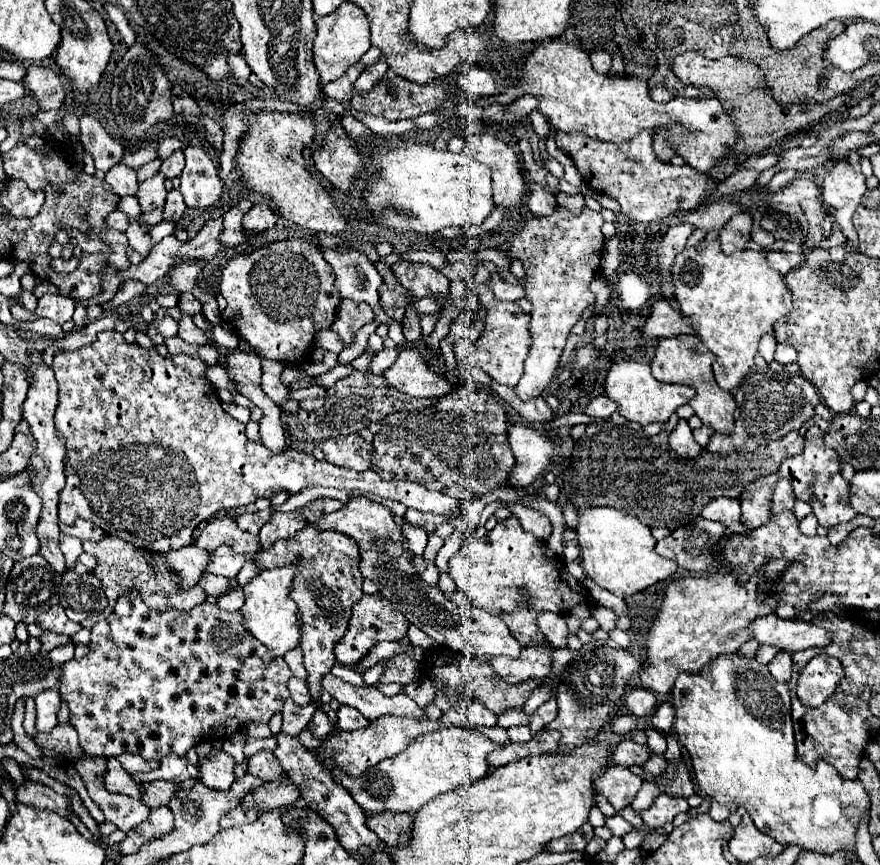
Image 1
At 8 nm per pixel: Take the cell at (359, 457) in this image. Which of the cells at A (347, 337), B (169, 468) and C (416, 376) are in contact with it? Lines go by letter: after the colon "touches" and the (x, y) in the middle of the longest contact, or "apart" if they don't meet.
A: apart
B: touches (345, 467)
C: apart

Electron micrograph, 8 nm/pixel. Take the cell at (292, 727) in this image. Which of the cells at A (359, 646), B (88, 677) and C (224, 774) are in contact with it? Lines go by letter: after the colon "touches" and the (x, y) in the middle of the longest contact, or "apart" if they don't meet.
A: apart
B: touches (284, 704)
C: apart

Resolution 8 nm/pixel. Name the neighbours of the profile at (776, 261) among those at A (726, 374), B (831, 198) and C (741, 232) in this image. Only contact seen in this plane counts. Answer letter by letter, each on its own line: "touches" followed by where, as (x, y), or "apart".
A: touches (770, 265)
B: apart
C: apart

